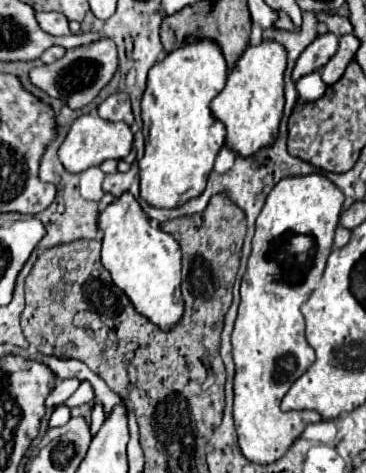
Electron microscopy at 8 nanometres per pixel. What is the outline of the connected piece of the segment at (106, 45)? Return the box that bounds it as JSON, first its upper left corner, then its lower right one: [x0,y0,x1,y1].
[30,38,118,108]

